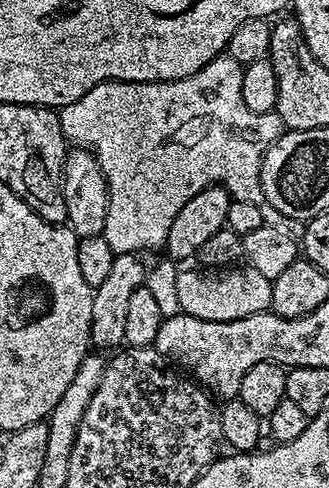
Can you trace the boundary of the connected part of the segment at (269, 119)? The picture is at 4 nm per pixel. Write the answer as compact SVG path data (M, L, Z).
M223 54L212 58L212 62L208 62L208 66L204 66L196 74L192 74L188 78L164 80L161 82L107 80L96 85L92 90L88 90L88 94L84 94L84 98L80 98L76 102L72 102L68 106L64 106L60 109L58 117L62 123L62 132L66 135L67 141L69 141L71 145L93 152L94 157L98 159L100 170L106 179L106 185L110 191L110 201L108 202L108 218L104 222L104 230L101 236L108 242L108 246L112 246L116 254L142 254L145 248L161 249L168 238L168 230L172 230L172 218L176 218L176 214L180 214L184 202L188 202L188 198L200 194L200 190L215 186L225 188L234 200L261 205L265 223L281 225L287 223L286 216L280 214L280 210L276 210L271 204L266 203L264 190L262 189L262 159L268 149L271 148L271 146L278 141L278 137L282 135L284 125L277 111L269 112L268 114L252 114L252 110L248 110L248 106L244 106L244 98L242 97L242 91L244 90L243 67L240 62L236 62L236 58Z

